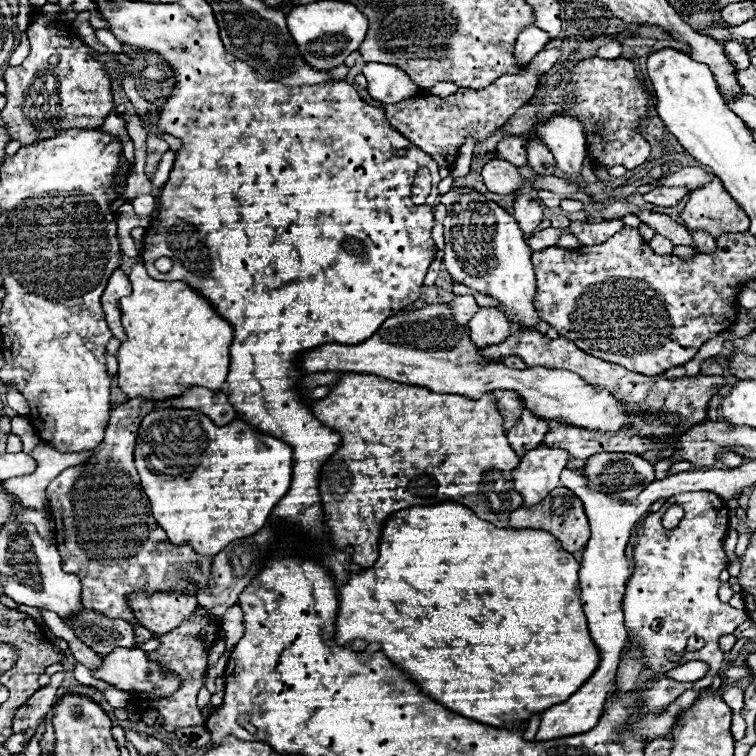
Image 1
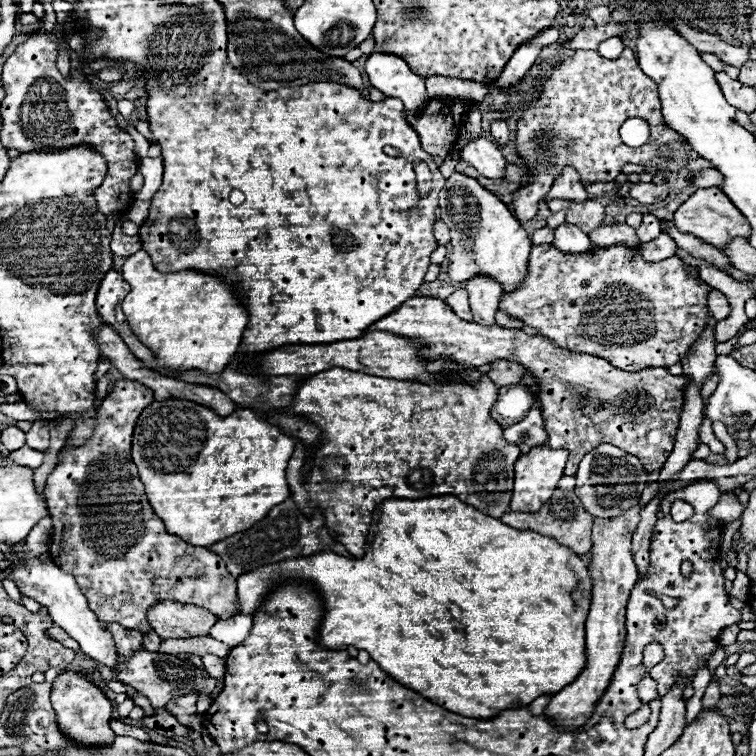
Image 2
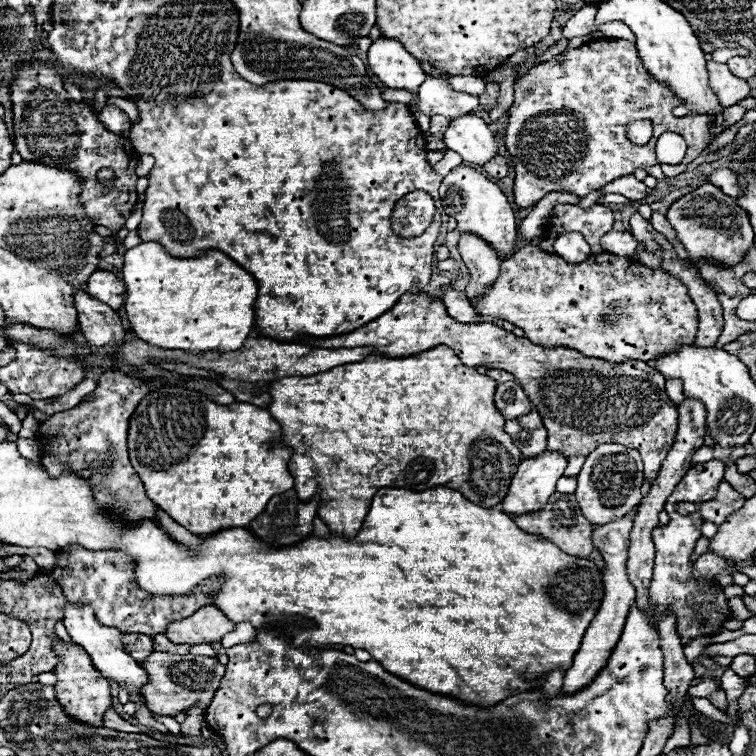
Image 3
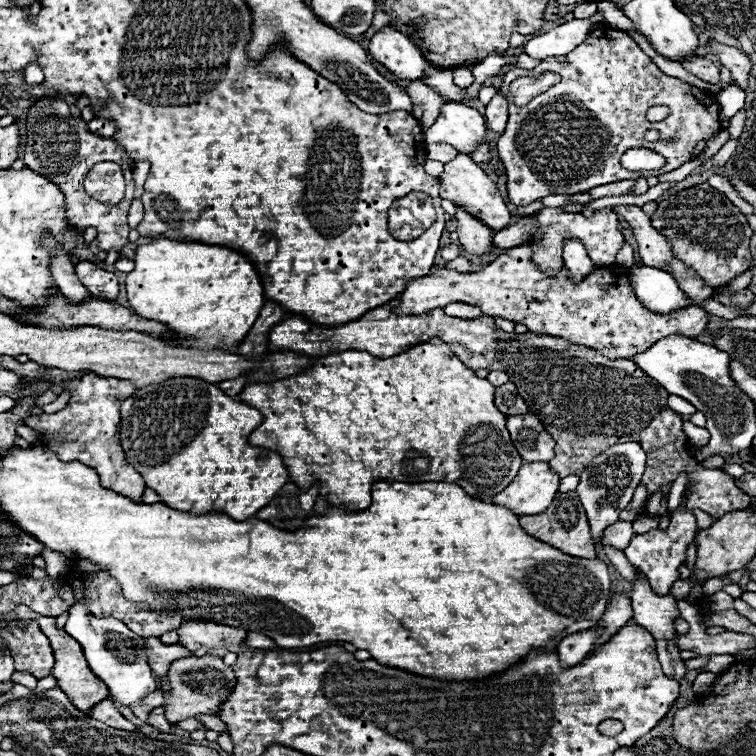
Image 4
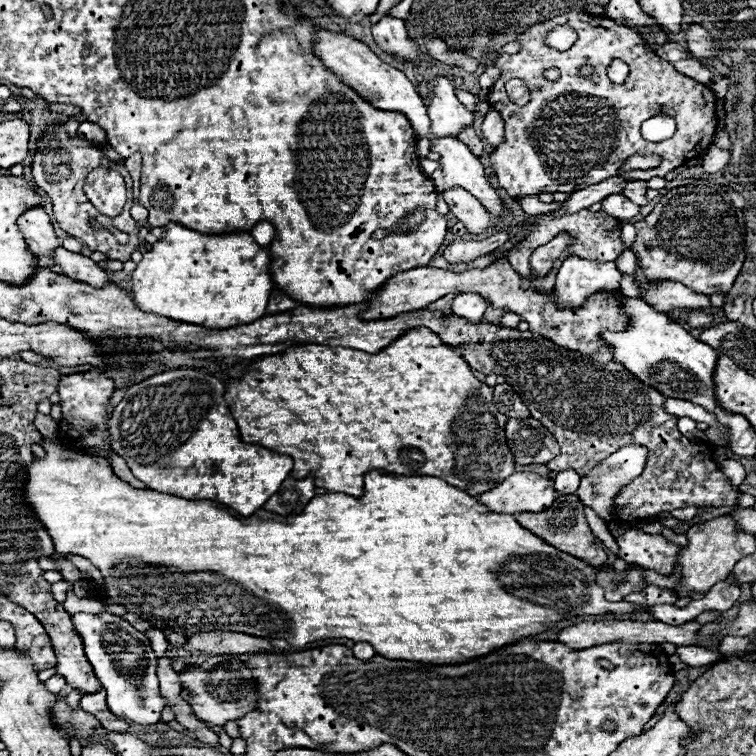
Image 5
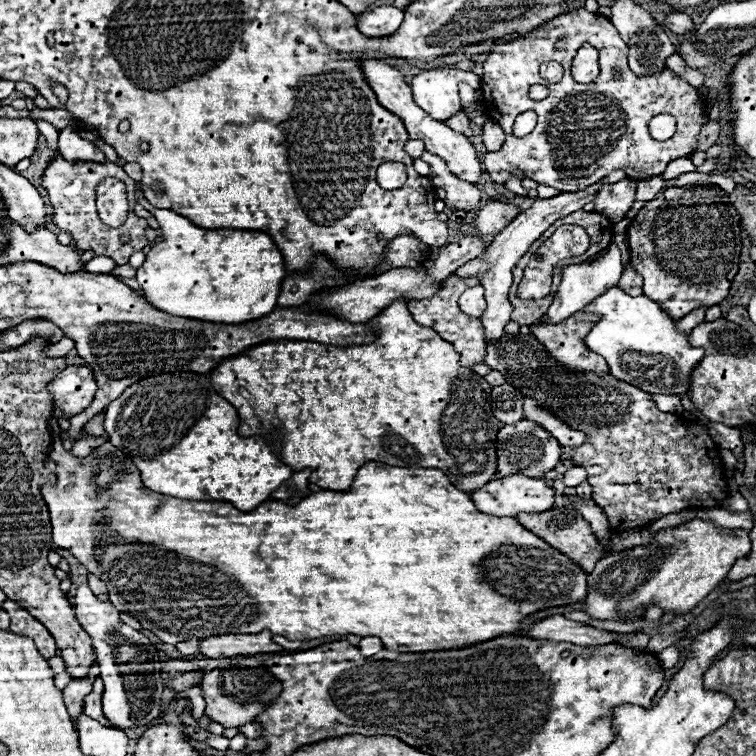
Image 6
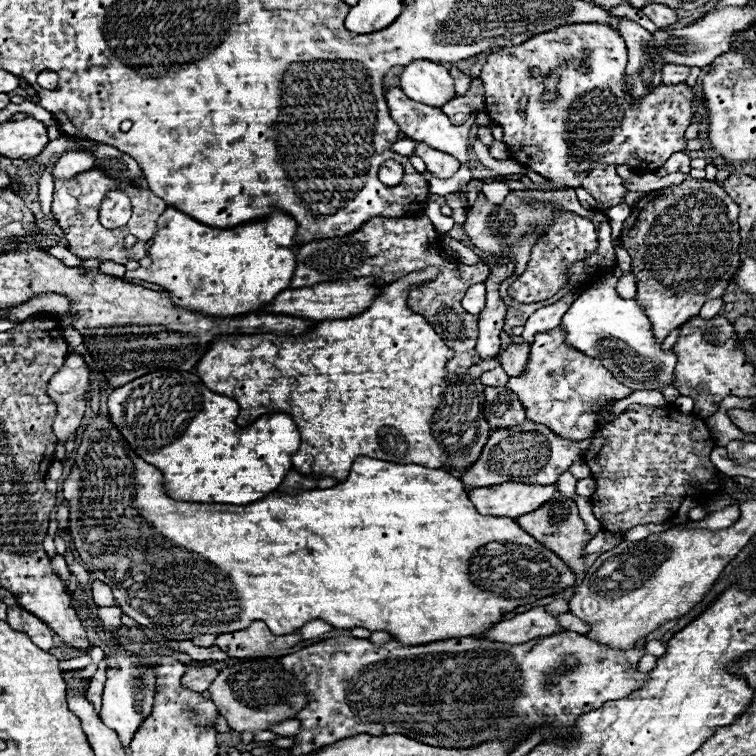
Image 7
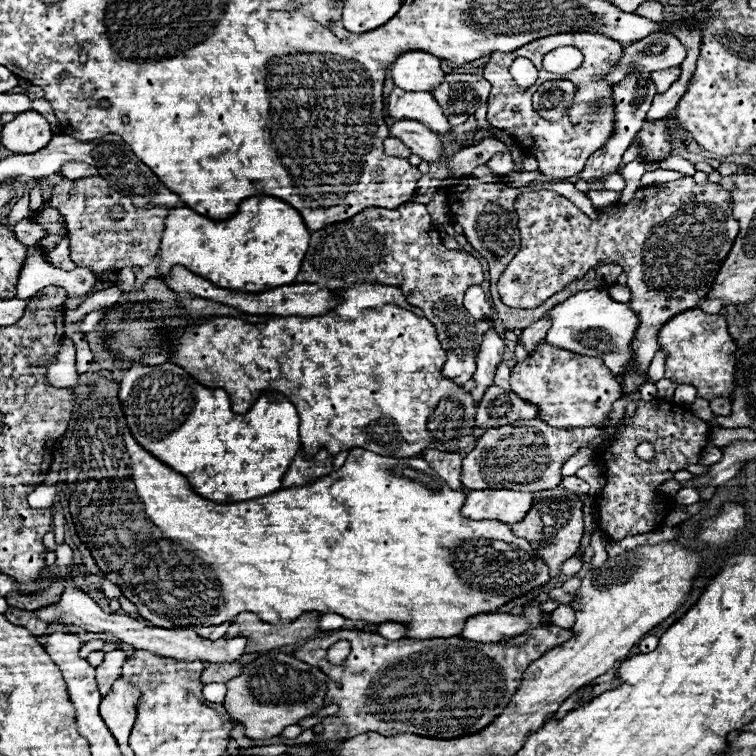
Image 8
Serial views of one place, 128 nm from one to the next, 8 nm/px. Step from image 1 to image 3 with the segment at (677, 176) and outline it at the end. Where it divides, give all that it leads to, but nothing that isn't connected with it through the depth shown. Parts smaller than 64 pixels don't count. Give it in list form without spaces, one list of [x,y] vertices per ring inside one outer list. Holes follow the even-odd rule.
[[[722,168],[722,170],[712,172],[712,174],[710,174],[710,182],[712,182],[714,186],[718,186],[724,194],[732,196],[732,198],[740,198],[740,194],[744,192],[742,186],[738,184],[736,174],[734,174],[732,170],[728,170],[728,168]]]

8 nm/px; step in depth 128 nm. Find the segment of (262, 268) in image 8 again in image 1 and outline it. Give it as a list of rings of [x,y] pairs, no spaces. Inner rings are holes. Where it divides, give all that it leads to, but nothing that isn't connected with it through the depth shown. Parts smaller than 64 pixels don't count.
[[[142,258],[132,266],[128,274],[134,292],[120,300],[122,310],[122,324],[126,330],[126,342],[118,348],[118,386],[126,394],[126,400],[134,396],[146,396],[154,400],[156,408],[166,406],[166,396],[178,396],[186,384],[190,386],[204,386],[210,390],[222,390],[226,376],[228,376],[228,364],[230,364],[230,346],[234,340],[234,328],[228,320],[224,320],[216,308],[200,296],[198,290],[190,288],[182,280],[164,282],[148,276],[146,266]]]

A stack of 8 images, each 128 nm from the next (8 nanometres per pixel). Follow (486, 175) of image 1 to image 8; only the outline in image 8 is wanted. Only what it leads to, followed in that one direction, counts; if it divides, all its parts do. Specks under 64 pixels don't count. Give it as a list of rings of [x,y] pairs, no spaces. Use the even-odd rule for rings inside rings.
[[[410,50],[400,54],[392,62],[390,74],[398,88],[404,88],[408,92],[412,90],[432,92],[434,84],[442,82],[444,72],[440,70],[440,60],[436,56],[422,50]]]

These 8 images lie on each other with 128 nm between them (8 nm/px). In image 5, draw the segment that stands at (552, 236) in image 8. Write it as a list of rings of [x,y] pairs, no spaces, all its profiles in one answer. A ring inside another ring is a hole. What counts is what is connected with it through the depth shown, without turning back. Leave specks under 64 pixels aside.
[[[692,180],[692,184],[668,190],[662,196],[662,200],[654,206],[654,210],[644,220],[636,222],[634,228],[636,228],[636,242],[632,246],[632,252],[638,256],[640,268],[650,282],[670,280],[684,284],[696,294],[706,294],[706,296],[718,292],[726,294],[732,288],[742,268],[744,234],[746,234],[744,214],[740,208],[732,204],[724,186],[714,184],[710,180]],[[558,234],[554,240],[548,244],[540,246],[532,256],[530,256],[530,268],[532,268],[532,278],[542,278],[550,272],[552,264],[558,260],[558,256],[568,250],[576,240],[570,234]]]

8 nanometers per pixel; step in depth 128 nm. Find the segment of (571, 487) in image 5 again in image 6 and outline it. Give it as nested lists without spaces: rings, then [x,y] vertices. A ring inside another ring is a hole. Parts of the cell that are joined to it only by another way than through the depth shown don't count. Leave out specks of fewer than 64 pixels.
[[[574,466],[568,472],[564,472],[564,484],[566,486],[578,486],[586,480],[586,470],[582,466]]]

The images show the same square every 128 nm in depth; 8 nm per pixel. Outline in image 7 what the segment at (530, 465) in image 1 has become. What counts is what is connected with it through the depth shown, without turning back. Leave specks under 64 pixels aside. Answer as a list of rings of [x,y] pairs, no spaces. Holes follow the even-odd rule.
[[[496,484],[484,488],[472,488],[468,492],[478,514],[484,516],[506,516],[518,518],[534,512],[544,502],[556,494],[556,486],[538,486],[538,484]]]

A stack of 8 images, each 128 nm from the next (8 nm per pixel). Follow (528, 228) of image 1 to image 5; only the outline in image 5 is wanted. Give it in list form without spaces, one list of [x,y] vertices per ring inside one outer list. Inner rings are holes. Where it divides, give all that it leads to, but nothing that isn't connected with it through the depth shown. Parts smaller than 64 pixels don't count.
[[[570,10],[530,26],[516,42],[520,44],[516,54],[504,52],[492,64],[500,70],[500,78],[488,92],[490,108],[500,112],[506,124],[506,138],[490,154],[490,164],[500,188],[504,188],[512,198],[540,192],[572,194],[610,176],[622,176],[626,180],[666,176],[686,160],[700,156],[704,152],[700,140],[710,138],[710,128],[716,130],[718,120],[714,112],[714,92],[708,86],[676,72],[670,62],[646,50],[640,36],[630,32],[626,26],[594,26],[590,24],[590,14]],[[556,26],[570,26],[578,34],[578,40],[566,52],[546,46],[546,36]],[[614,58],[628,64],[630,74],[624,84],[608,80],[606,70]],[[586,62],[592,62],[596,68],[596,74],[590,80],[584,80],[578,74],[580,66]],[[546,68],[560,68],[562,80],[548,82],[542,76]],[[512,78],[526,82],[530,90],[530,102],[526,106],[510,102],[504,86]],[[556,98],[558,104],[550,104]],[[656,114],[670,114],[678,124],[676,134],[664,142],[648,142],[640,134],[642,122]],[[634,154],[658,154],[662,162],[650,170],[620,172],[622,164]]]

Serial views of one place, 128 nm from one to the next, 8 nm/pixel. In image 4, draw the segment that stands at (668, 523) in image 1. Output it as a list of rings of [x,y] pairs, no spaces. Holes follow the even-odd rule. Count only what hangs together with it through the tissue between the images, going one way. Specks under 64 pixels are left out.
[[[390,304],[368,310],[362,318],[334,328],[318,326],[300,314],[292,314],[270,330],[270,348],[290,350],[304,356],[324,356],[332,350],[366,350],[372,356],[388,358],[430,338],[444,340],[452,352],[472,370],[502,370],[512,378],[512,382],[518,386],[518,394],[526,400],[532,414],[540,418],[546,432],[550,432],[558,444],[556,456],[548,464],[560,478],[582,474],[594,456],[602,454],[606,448],[618,442],[634,440],[642,444],[648,454],[648,470],[644,472],[644,486],[648,496],[666,496],[672,482],[680,472],[684,472],[688,476],[684,490],[684,506],[688,510],[698,508],[714,518],[720,518],[726,512],[746,510],[752,504],[752,498],[736,488],[732,476],[722,470],[702,466],[702,462],[698,462],[690,450],[686,450],[682,416],[668,408],[668,392],[626,358],[606,360],[600,352],[570,344],[560,338],[532,332],[504,332],[490,316],[458,320],[454,316],[446,316],[442,308],[430,310],[426,314],[398,316],[392,312]]]

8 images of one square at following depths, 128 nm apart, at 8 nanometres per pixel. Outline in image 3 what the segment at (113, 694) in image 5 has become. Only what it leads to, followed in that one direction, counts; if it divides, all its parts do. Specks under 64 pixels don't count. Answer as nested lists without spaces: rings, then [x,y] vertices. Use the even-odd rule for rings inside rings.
[[[68,604],[68,606],[66,606],[66,612],[64,612],[64,626],[66,626],[66,630],[68,630],[72,642],[76,642],[78,646],[82,646],[82,648],[90,654],[94,668],[96,668],[102,676],[108,676],[112,682],[118,684],[118,700],[120,700],[122,704],[126,704],[126,702],[130,700],[130,690],[142,690],[142,688],[146,686],[148,674],[146,674],[146,670],[126,652],[124,642],[122,642],[124,632],[120,632],[120,630],[114,628],[114,626],[98,624],[90,606],[86,606],[86,604]]]

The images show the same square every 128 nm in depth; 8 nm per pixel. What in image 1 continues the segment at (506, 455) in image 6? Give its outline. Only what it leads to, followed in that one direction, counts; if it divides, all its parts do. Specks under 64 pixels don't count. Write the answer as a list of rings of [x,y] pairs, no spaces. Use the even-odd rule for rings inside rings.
[[[524,410],[518,424],[508,430],[508,442],[516,450],[518,456],[538,448],[544,442],[544,434],[548,432],[548,422]]]

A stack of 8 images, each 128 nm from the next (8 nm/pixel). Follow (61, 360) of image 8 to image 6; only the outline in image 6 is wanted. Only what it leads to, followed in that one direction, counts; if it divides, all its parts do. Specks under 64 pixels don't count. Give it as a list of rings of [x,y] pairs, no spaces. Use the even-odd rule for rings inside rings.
[[[68,366],[64,372],[60,372],[54,380],[50,380],[50,384],[46,386],[48,392],[54,396],[54,404],[56,408],[62,410],[64,416],[74,416],[82,410],[86,410],[90,406],[90,400],[94,400],[94,392],[96,392],[96,380],[92,376],[92,372],[86,366]]]

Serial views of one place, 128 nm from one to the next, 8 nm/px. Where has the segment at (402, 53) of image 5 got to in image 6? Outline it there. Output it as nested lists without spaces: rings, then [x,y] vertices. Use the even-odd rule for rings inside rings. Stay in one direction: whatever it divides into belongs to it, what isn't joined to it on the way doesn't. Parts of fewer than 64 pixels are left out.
[[[392,4],[376,6],[356,16],[356,28],[364,36],[386,36],[398,30],[398,26],[402,24],[402,18],[404,18],[404,12]]]

